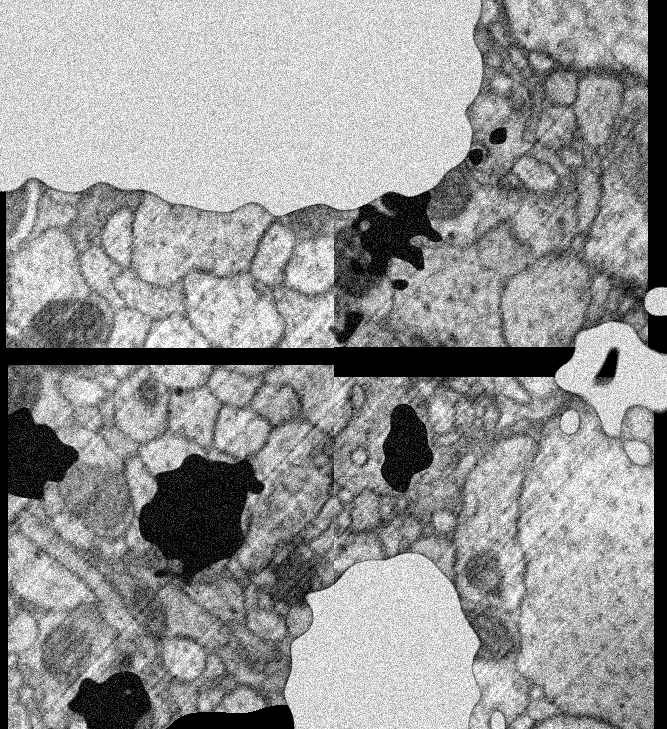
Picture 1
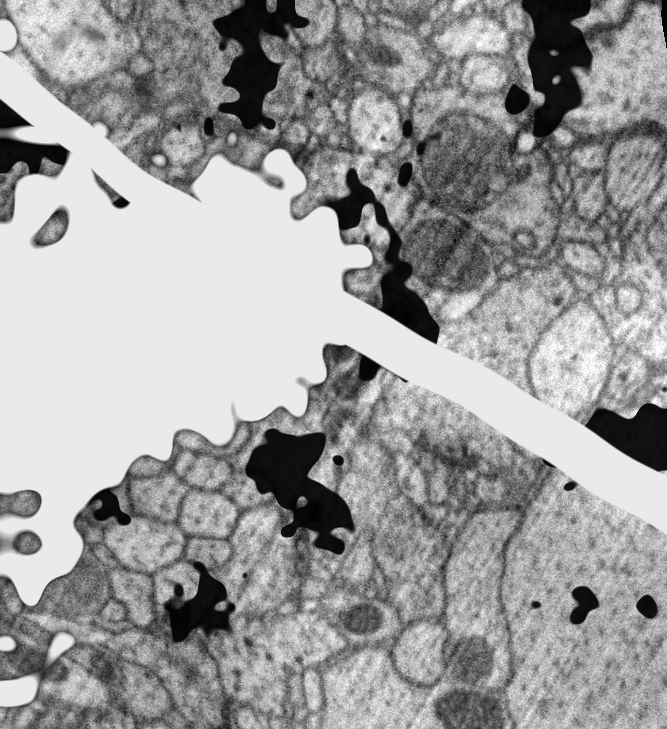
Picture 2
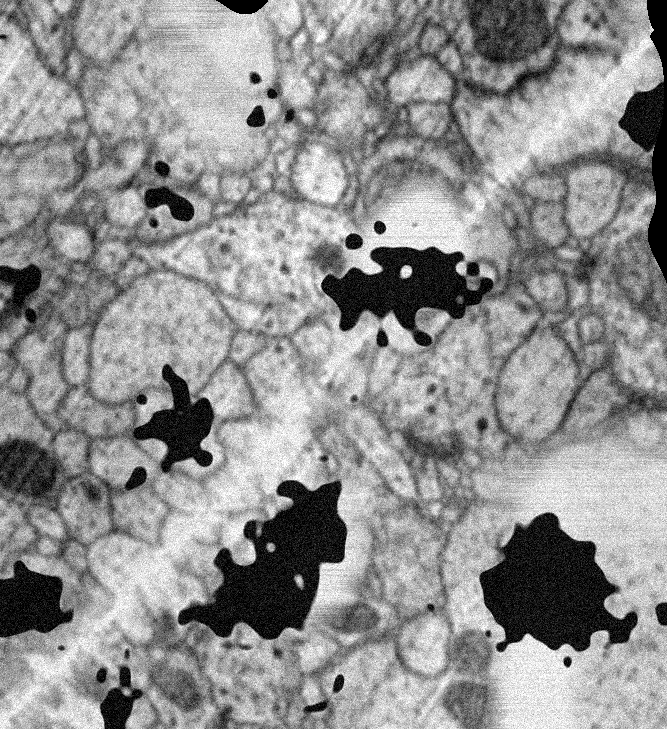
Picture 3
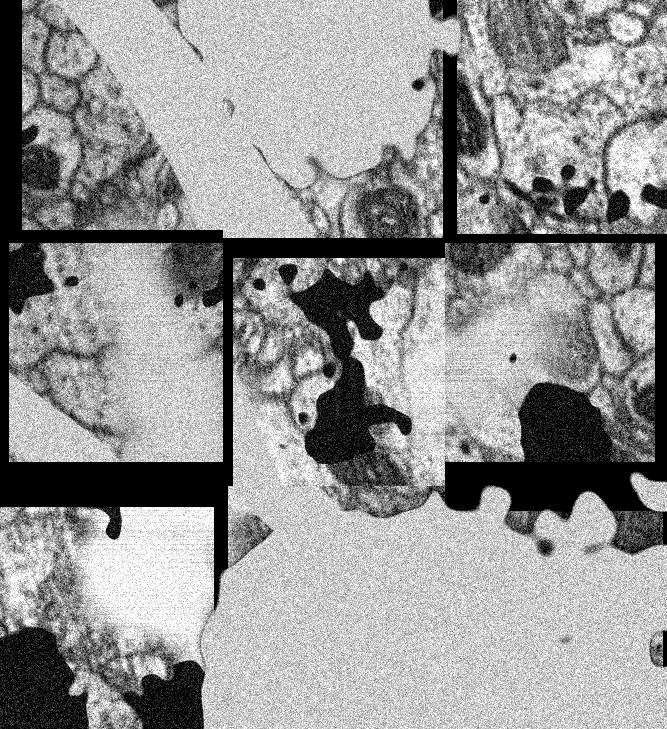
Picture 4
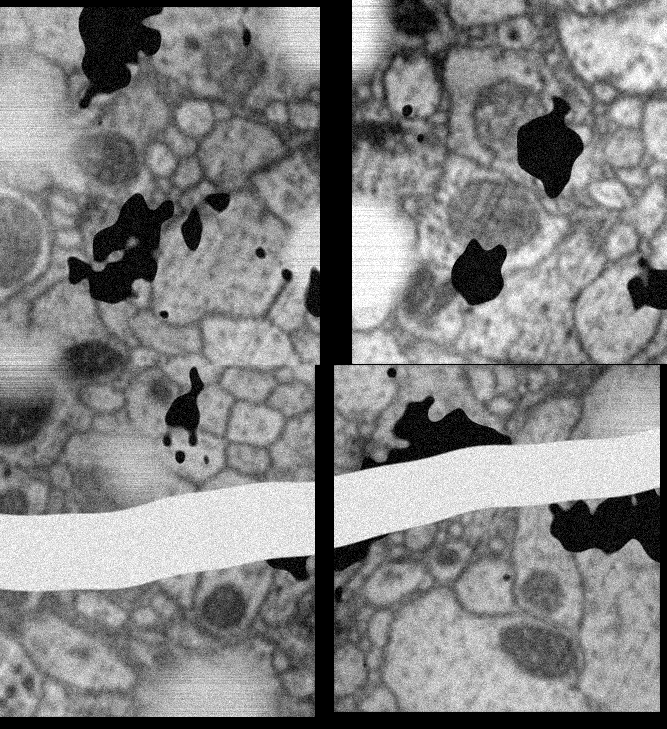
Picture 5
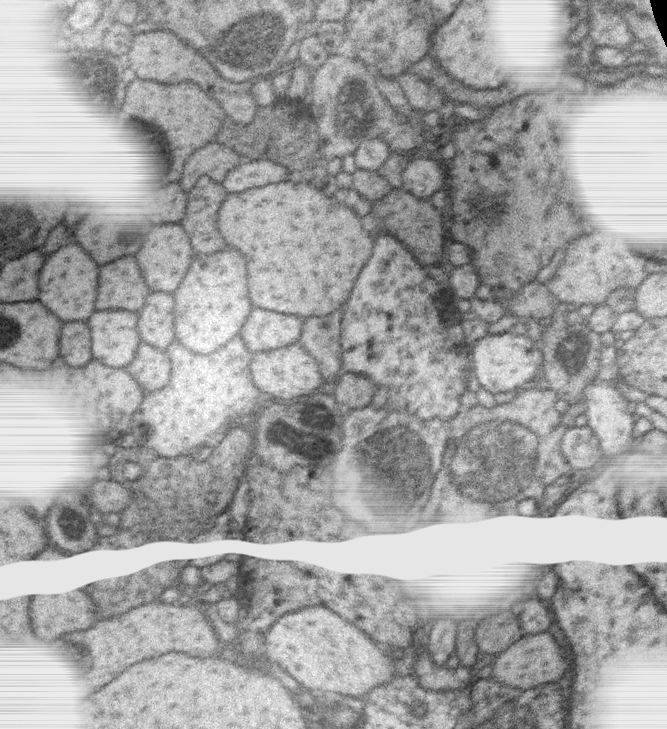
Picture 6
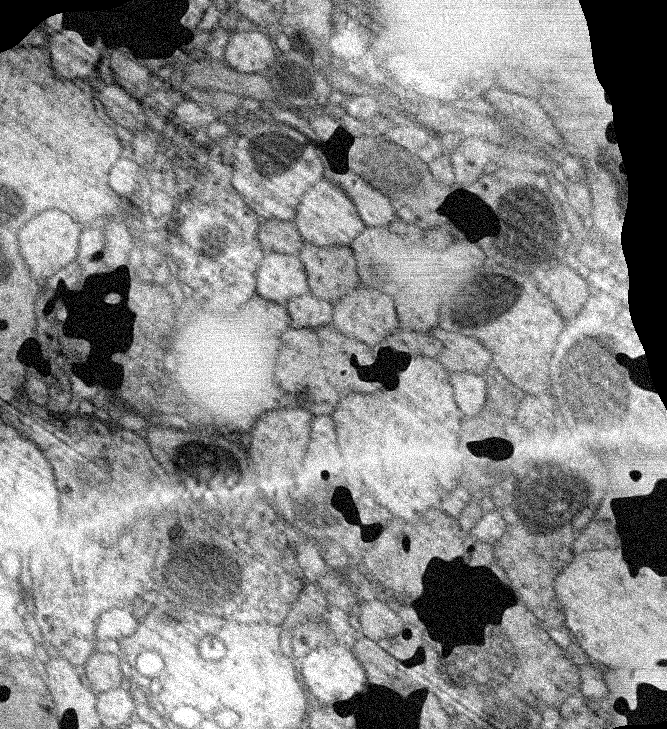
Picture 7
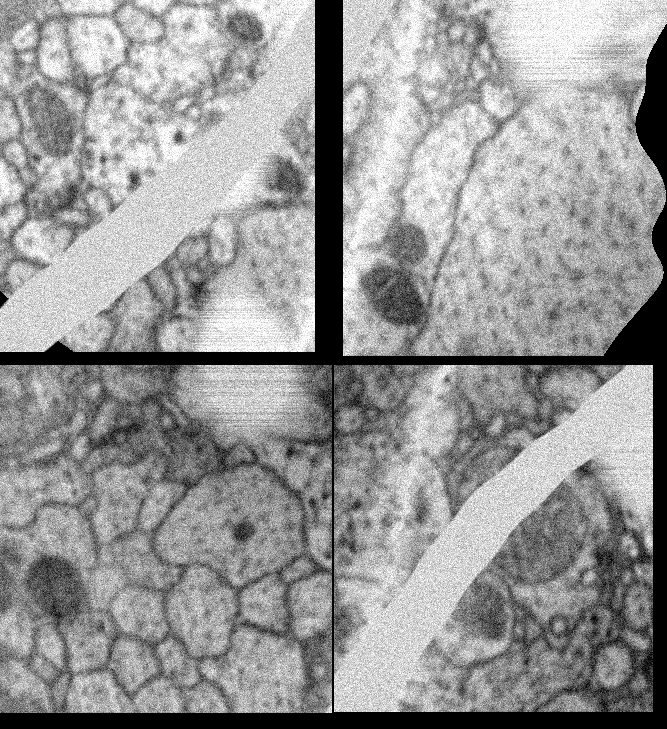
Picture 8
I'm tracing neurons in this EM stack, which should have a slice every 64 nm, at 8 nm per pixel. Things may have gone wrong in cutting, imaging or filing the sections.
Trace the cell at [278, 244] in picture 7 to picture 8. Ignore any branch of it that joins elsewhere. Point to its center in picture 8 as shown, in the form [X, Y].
[140, 26]

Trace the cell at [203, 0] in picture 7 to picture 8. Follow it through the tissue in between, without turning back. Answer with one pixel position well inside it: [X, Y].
[45, 241]

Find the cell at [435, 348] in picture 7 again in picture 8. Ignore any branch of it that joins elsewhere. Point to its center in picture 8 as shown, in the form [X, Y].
[135, 552]

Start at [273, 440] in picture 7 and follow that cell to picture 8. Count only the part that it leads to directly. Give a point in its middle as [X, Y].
[316, 601]

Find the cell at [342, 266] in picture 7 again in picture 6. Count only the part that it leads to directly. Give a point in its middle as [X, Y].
[121, 286]

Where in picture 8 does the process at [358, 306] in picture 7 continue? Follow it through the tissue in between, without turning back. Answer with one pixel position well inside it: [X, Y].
[139, 612]

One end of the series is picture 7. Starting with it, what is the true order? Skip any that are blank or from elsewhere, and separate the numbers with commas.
7, 4, 1, 5, 6, 2, 3, 8

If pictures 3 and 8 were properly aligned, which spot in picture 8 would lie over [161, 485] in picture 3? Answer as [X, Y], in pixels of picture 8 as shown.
[161, 653]

